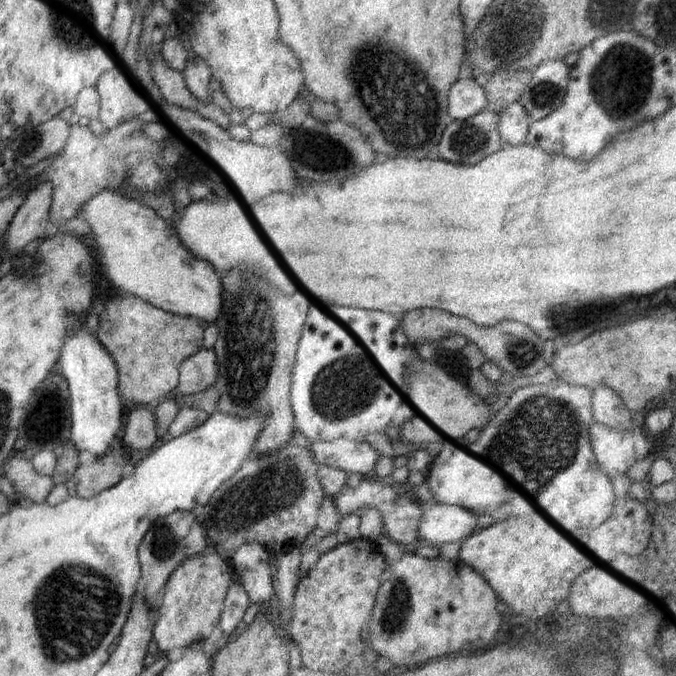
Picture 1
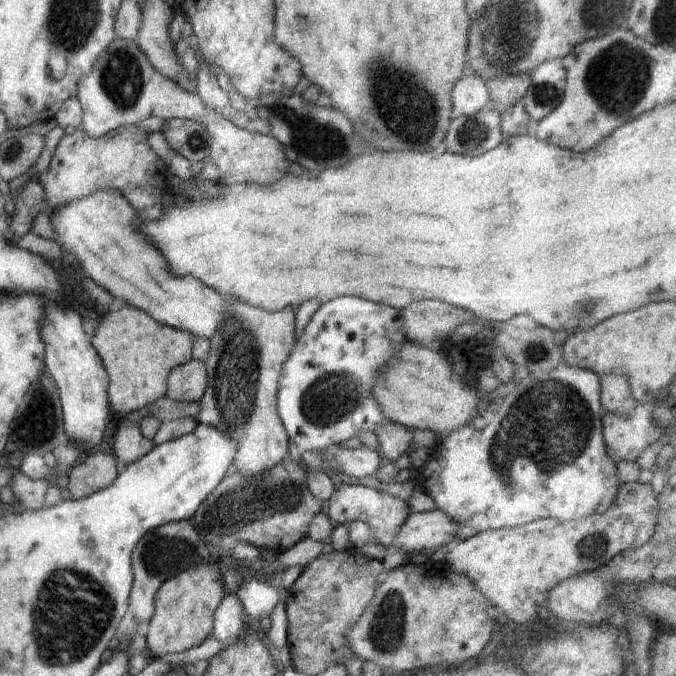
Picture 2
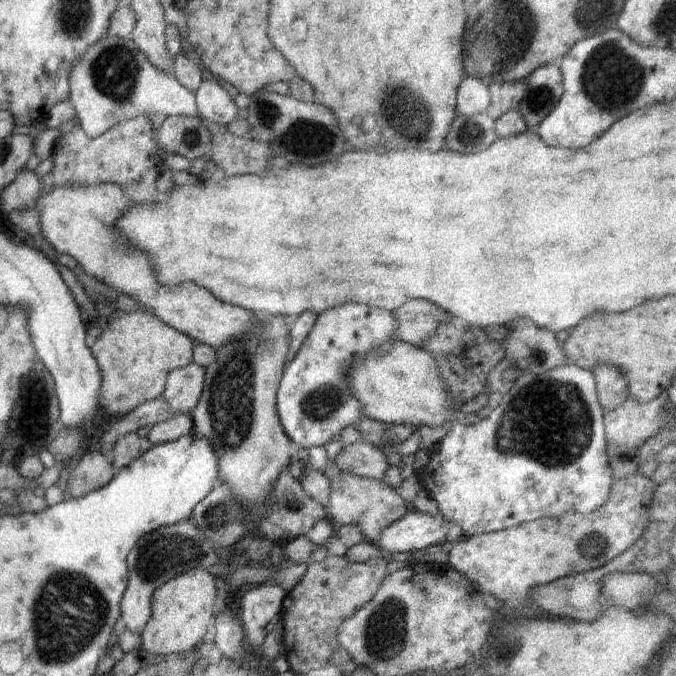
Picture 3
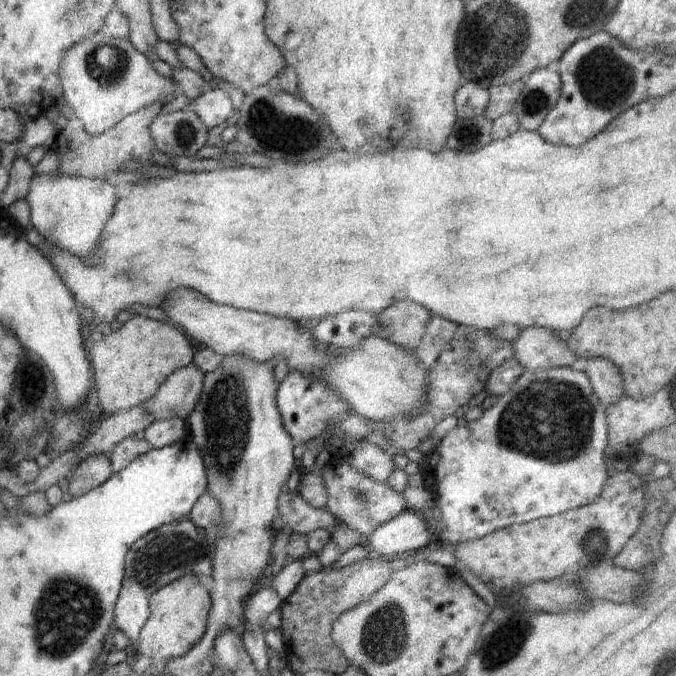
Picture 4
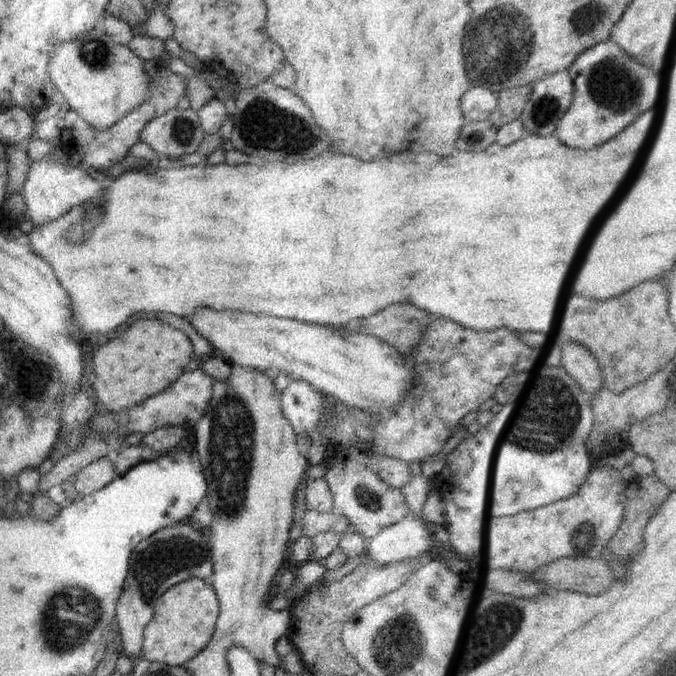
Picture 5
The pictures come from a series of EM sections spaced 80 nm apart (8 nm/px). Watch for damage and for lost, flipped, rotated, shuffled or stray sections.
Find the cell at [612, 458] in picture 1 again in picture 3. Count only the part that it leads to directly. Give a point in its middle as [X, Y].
[628, 427]

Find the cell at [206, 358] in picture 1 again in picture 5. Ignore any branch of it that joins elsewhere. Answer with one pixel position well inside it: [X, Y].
[183, 404]

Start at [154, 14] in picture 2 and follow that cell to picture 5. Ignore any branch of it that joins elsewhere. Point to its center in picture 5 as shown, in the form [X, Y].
[125, 3]

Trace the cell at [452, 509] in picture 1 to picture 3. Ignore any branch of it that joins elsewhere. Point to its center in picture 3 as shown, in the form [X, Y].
[416, 531]

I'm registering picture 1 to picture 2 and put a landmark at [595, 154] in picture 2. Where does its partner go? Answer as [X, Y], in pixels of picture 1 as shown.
[590, 159]

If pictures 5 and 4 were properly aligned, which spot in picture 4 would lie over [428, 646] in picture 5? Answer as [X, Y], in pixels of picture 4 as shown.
[412, 640]

